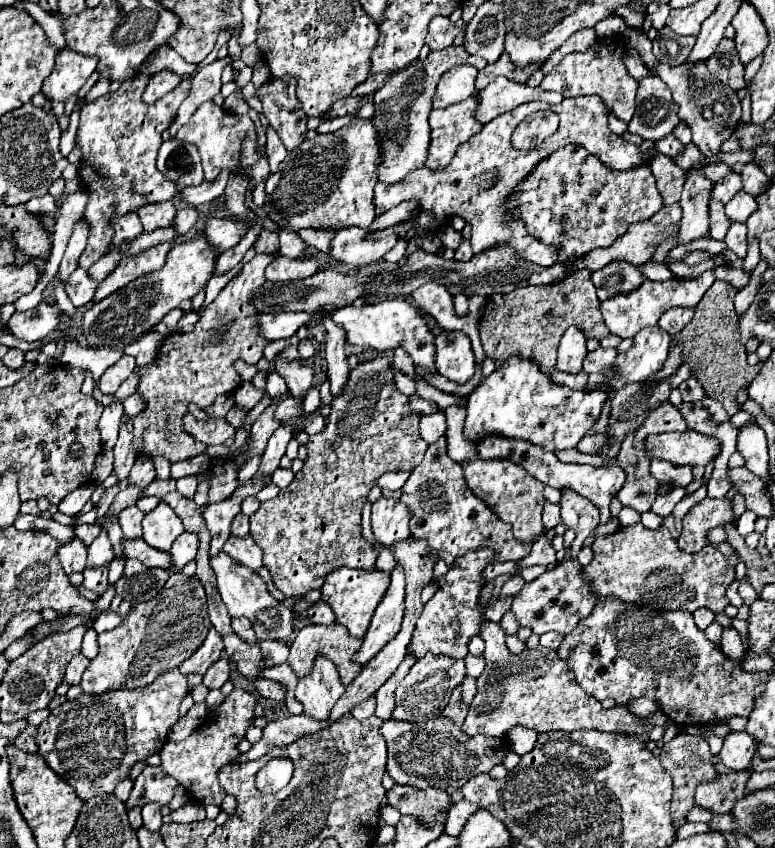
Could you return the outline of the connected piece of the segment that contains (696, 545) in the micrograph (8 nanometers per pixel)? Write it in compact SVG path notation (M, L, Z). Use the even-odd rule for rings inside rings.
M705 497L683 517L683 535L677 539L677 545L685 553L697 553L709 545L707 533L715 527L725 527L735 521L729 499L711 499Z

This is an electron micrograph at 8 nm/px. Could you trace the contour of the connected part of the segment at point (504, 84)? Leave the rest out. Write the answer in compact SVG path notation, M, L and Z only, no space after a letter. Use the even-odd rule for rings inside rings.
M505 77L495 79L493 83L489 83L489 87L477 91L475 97L477 97L475 119L481 125L529 101L547 101L551 105L561 103L559 93L543 91L541 87L527 87L521 83L513 83L511 79L505 79Z

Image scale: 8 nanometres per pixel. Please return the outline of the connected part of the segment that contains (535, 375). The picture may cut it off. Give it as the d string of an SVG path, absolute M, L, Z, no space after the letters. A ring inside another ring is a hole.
M511 357L489 377L485 377L467 397L465 437L469 441L477 441L481 435L497 433L509 439L529 439L547 451L577 447L577 443L597 421L603 405L587 405L587 399L591 399L587 395L581 397L585 405L569 405L571 393L573 391L553 383L553 379L543 373L537 363L525 357Z

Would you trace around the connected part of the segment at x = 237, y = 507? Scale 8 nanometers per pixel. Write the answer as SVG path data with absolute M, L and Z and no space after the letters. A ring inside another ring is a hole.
M267 475L265 479L261 481L245 481L243 485L237 487L237 491L225 499L225 501L219 501L219 503L211 503L207 505L203 517L207 521L207 527L211 531L211 557L217 555L217 551L221 551L221 547L225 545L225 541L229 539L229 533L231 533L231 521L233 521L233 515L231 513L239 513L241 511L241 501L249 495L257 495L265 485L271 483L271 475Z

